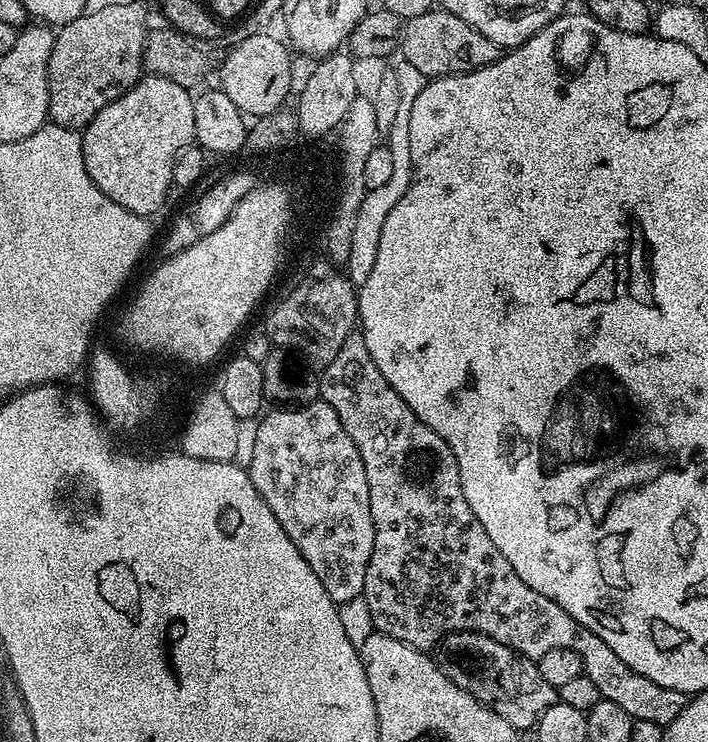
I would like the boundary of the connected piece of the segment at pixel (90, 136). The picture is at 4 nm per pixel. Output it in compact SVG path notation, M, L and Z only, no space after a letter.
M155 74L141 75L133 88L127 90L114 102L110 102L89 124L84 125L80 138L80 150L84 159L86 174L110 198L126 210L148 218L164 204L164 195L173 187L172 164L182 149L195 141L193 93L178 86L171 76Z

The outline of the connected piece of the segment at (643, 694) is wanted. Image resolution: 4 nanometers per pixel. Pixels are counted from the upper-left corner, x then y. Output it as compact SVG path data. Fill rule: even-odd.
M353 330L349 334L339 347L338 354L334 354L334 358L329 364L323 365L322 372L324 372L324 377L320 380L319 395L327 404L334 406L342 426L346 426L346 434L350 434L350 438L362 458L362 466L366 466L366 486L370 486L370 514L374 518L374 550L370 554L370 562L366 566L363 598L369 607L375 631L382 633L383 636L398 638L398 642L406 642L406 646L421 650L432 650L435 644L437 647L444 637L451 633L475 632L477 636L485 636L502 646L510 646L510 650L514 650L519 656L528 656L534 661L539 660L542 654L546 654L546 650L558 650L559 648L574 650L574 654L578 654L582 658L584 675L590 678L590 682L594 682L594 686L598 686L601 697L616 703L617 706L622 706L622 710L626 710L626 714L630 714L633 720L667 726L682 712L689 701L689 697L685 693L670 690L670 686L658 686L658 682L650 682L650 678L632 672L630 666L626 666L626 662L622 662L622 658L618 658L618 654L614 654L614 650L610 650L610 646L606 646L606 642L602 642L602 638L598 638L598 634L594 634L589 628L579 624L573 616L566 614L566 610L562 610L562 606L558 606L558 602L546 598L546 594L538 594L538 590L526 586L526 582L522 582L522 578L518 578L518 570L514 570L514 566L510 566L510 562L506 562L502 550L498 550L498 546L494 546L494 542L490 542L490 534L486 534L482 522L478 522L474 510L470 510L470 502L466 502L466 494L462 494L458 462L454 458L452 448L433 428L426 426L426 422L422 422L418 418L418 414L414 414L414 410L410 410L410 406L392 389L390 382L382 374L382 370L378 370L374 358L370 358L370 350L366 350L366 342L359 331ZM376 448L382 448L388 458L384 462L388 466L386 468L382 466L382 470L376 470Z

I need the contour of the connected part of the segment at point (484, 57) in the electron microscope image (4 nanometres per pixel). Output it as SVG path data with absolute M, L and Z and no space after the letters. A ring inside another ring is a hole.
M443 10L418 14L418 18L407 21L403 25L398 48L403 60L422 70L425 78L461 76L490 66L502 55L498 42L486 38L486 34L474 30L474 26L462 22L462 18Z

